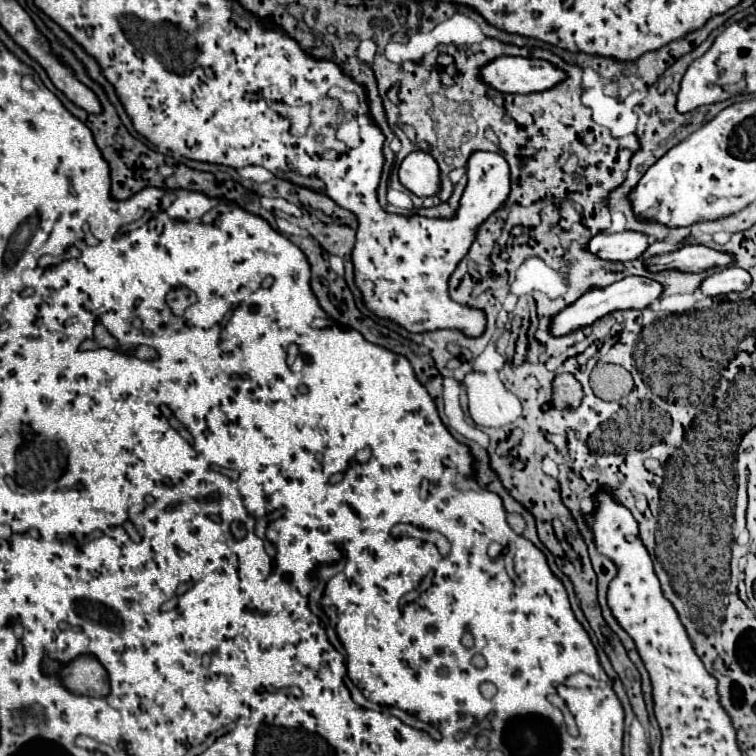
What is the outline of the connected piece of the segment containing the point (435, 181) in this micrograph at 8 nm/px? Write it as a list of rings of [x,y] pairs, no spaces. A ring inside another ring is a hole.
[[[415,151],[405,157],[399,167],[399,179],[417,197],[433,197],[441,191],[439,163],[425,151]]]

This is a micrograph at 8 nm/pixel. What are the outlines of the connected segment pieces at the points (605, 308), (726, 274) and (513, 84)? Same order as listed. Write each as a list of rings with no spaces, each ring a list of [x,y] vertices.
[[[637,275],[625,277],[625,279],[621,279],[621,281],[617,281],[617,283],[609,285],[609,287],[603,287],[603,289],[591,289],[581,299],[577,299],[573,305],[565,307],[559,315],[553,317],[553,325],[551,325],[553,335],[565,335],[565,333],[571,333],[573,329],[587,327],[593,321],[597,321],[603,315],[607,315],[611,311],[617,311],[617,309],[645,309],[661,293],[663,293],[663,285],[661,283],[657,283],[653,279],[647,279],[647,277],[637,277]]]
[[[729,267],[701,283],[701,291],[705,295],[727,295],[733,291],[745,291],[751,285],[751,275],[743,267]]]
[[[497,57],[481,69],[481,77],[501,93],[537,93],[565,81],[567,73],[545,59]]]

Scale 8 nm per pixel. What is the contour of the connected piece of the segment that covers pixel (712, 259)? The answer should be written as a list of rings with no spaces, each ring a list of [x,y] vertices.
[[[685,245],[673,253],[665,253],[653,259],[647,259],[649,269],[679,269],[679,271],[709,271],[715,267],[727,267],[735,263],[733,253],[717,251],[705,245]]]

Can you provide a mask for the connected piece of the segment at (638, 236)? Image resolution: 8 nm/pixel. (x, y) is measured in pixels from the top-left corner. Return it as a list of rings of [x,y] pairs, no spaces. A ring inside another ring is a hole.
[[[637,231],[599,233],[589,241],[591,253],[607,261],[631,261],[641,257],[649,247],[649,237]]]

